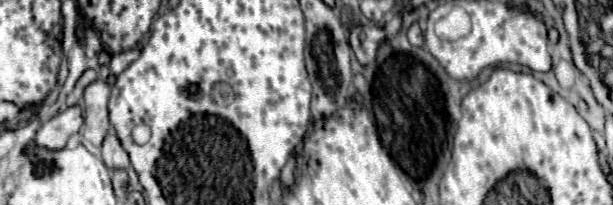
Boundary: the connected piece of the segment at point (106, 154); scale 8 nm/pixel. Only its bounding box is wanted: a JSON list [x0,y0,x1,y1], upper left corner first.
[102,133,130,171]

